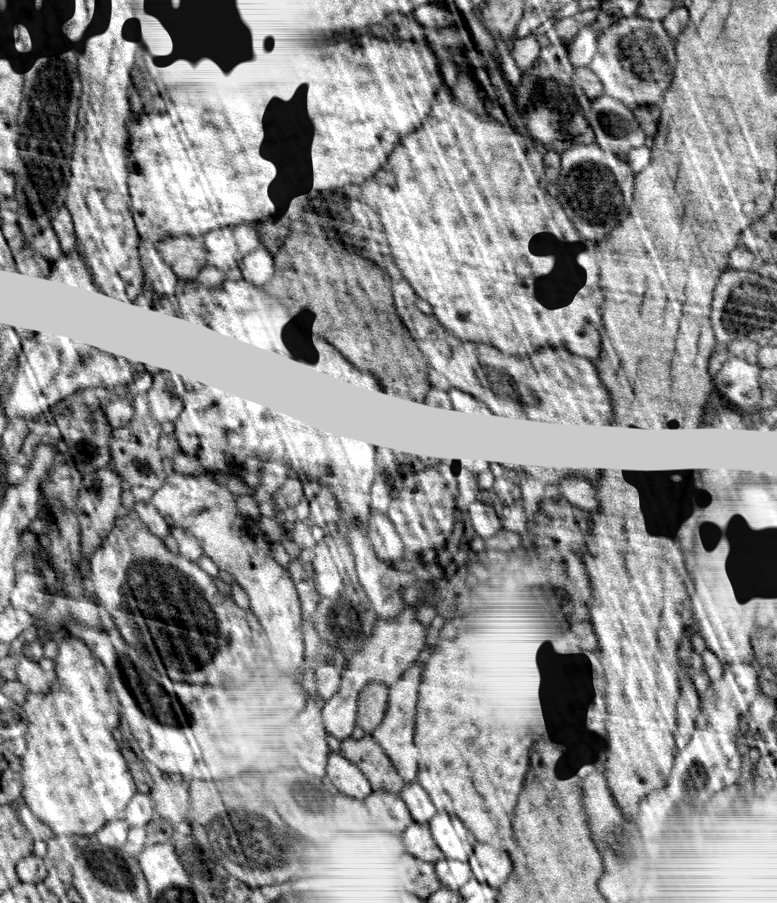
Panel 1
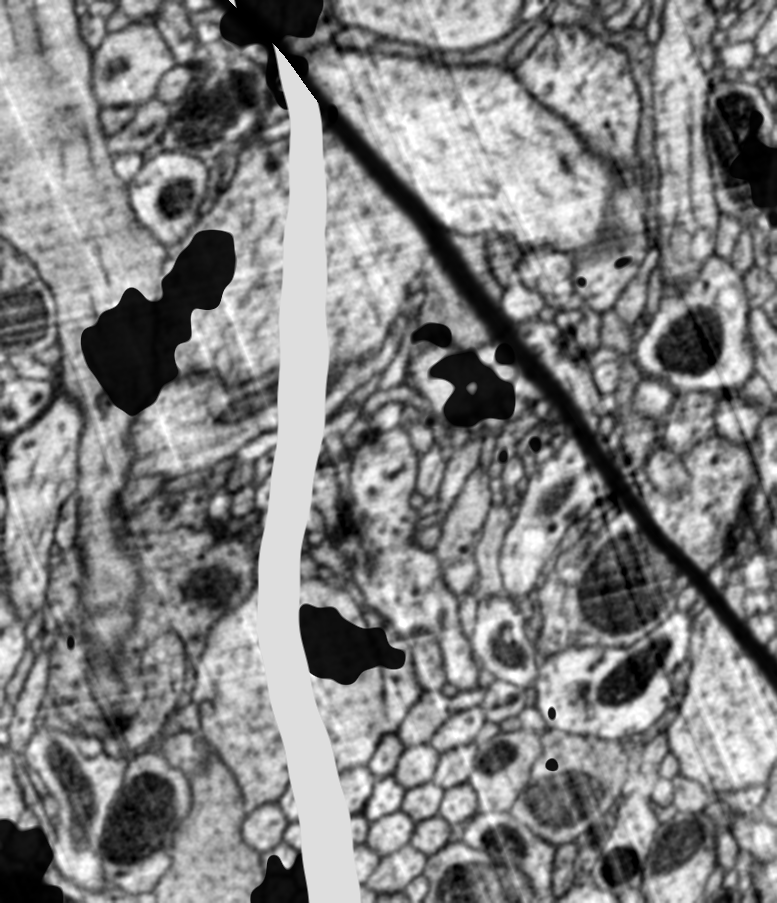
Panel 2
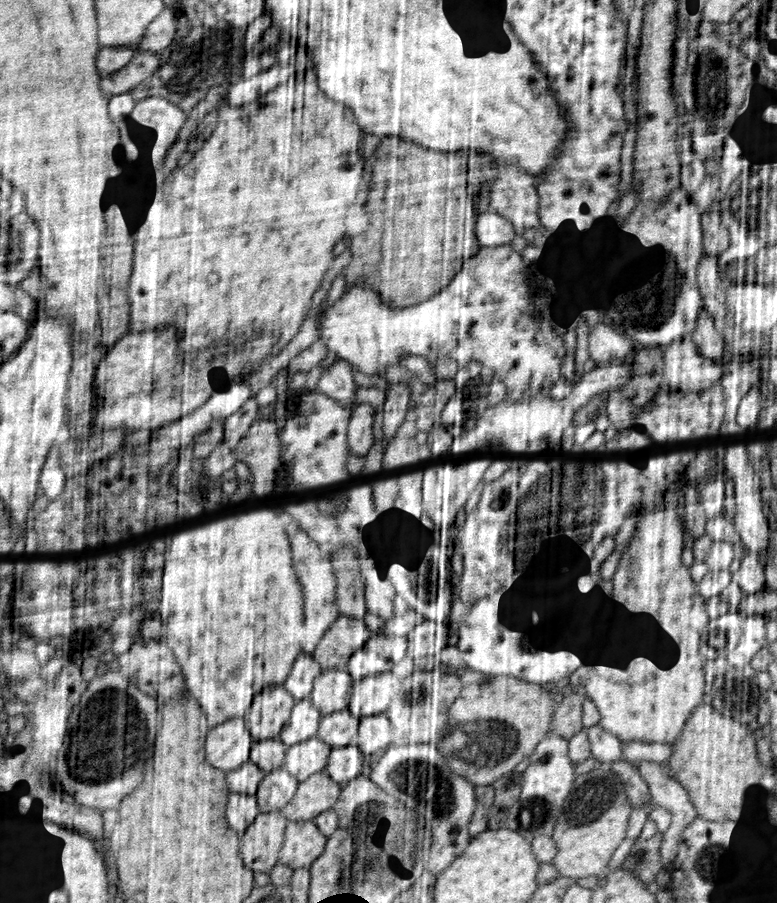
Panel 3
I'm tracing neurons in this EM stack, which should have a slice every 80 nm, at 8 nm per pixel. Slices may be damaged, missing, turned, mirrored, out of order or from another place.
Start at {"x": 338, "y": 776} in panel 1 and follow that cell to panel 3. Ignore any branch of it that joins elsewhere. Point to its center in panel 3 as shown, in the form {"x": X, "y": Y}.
{"x": 383, "y": 654}

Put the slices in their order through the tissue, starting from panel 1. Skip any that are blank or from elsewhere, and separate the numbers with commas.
1, 2, 3

